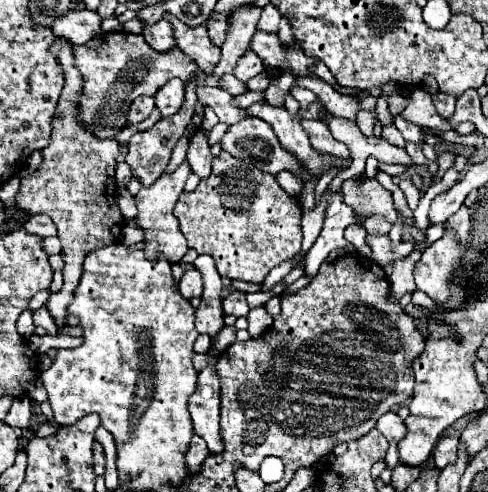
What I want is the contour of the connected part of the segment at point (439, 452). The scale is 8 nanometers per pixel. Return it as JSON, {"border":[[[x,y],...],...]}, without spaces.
{"border":[[[446,435],[438,441],[438,445],[434,447],[434,463],[436,467],[444,469],[446,465],[456,463],[458,457],[458,439],[452,435]]]}

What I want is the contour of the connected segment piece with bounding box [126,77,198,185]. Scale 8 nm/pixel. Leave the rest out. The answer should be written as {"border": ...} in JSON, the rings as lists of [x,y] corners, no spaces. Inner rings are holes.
{"border":[[[192,77],[186,83],[186,101],[180,107],[180,111],[176,115],[172,115],[172,119],[160,119],[148,131],[142,131],[142,133],[136,133],[134,137],[130,137],[130,141],[128,141],[128,153],[126,153],[126,163],[132,167],[134,177],[138,177],[144,185],[152,185],[164,173],[164,169],[166,169],[166,165],[170,161],[170,155],[172,155],[174,145],[178,143],[178,139],[184,135],[188,123],[192,121],[194,105],[198,103],[196,89],[198,89],[198,81],[196,81],[196,77]]]}

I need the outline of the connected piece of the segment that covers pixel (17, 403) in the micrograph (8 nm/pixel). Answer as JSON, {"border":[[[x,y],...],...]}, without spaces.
{"border":[[[26,395],[16,397],[12,409],[8,411],[6,419],[4,419],[10,427],[18,427],[18,429],[28,429],[30,421],[32,421],[32,407],[30,407],[30,399]]]}

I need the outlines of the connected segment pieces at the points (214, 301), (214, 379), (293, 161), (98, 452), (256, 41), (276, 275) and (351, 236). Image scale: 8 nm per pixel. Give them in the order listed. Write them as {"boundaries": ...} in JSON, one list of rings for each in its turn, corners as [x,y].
{"boundaries":[[[[198,255],[194,267],[204,277],[204,293],[202,303],[196,309],[196,329],[210,337],[218,335],[224,329],[224,311],[220,307],[222,299],[222,281],[216,271],[214,259],[210,255]]],[[[210,347],[210,355],[214,357],[206,369],[198,373],[198,387],[188,399],[190,419],[194,423],[194,433],[200,435],[206,443],[210,453],[220,451],[224,447],[220,443],[220,381],[214,371],[214,363],[218,359],[218,351]]],[[[246,117],[246,119],[240,119],[238,123],[230,125],[230,129],[228,129],[226,135],[222,137],[220,145],[222,145],[222,149],[228,151],[230,155],[234,155],[234,157],[238,157],[238,159],[242,159],[242,161],[252,163],[254,167],[258,167],[258,169],[262,169],[262,171],[268,171],[268,173],[274,175],[274,173],[286,169],[286,171],[290,171],[298,181],[302,181],[302,179],[300,179],[300,171],[304,171],[304,167],[300,167],[302,163],[300,163],[294,155],[290,155],[288,151],[282,149],[282,145],[280,145],[280,141],[278,141],[276,133],[272,131],[272,127],[270,127],[266,121],[258,119],[258,117]]],[[[96,441],[96,443],[94,443],[94,473],[96,473],[96,475],[102,475],[102,473],[104,473],[104,465],[106,465],[104,449],[102,449],[102,445]]],[[[256,31],[252,37],[250,49],[264,61],[266,73],[284,73],[290,71],[294,79],[300,79],[304,75],[312,75],[310,67],[318,63],[316,57],[310,57],[304,53],[304,49],[294,41],[292,45],[284,45],[278,39],[278,33],[264,33]]],[[[296,257],[290,259],[290,261],[284,261],[280,267],[274,267],[274,269],[268,273],[268,277],[264,279],[264,283],[262,283],[262,291],[270,291],[276,283],[280,283],[280,281],[290,273],[290,269],[294,267],[294,261],[296,261]]],[[[348,225],[346,227],[346,239],[360,251],[360,253],[366,253],[368,251],[368,245],[366,245],[366,231],[362,225]]]]}

